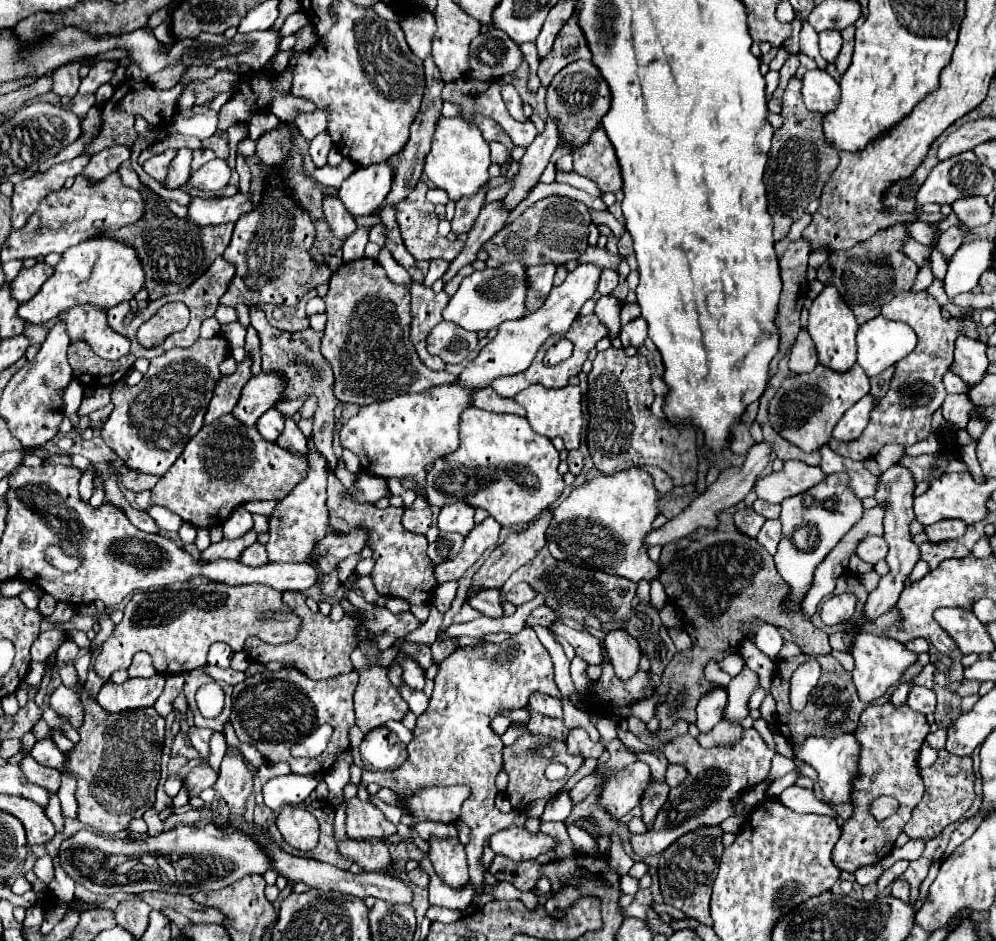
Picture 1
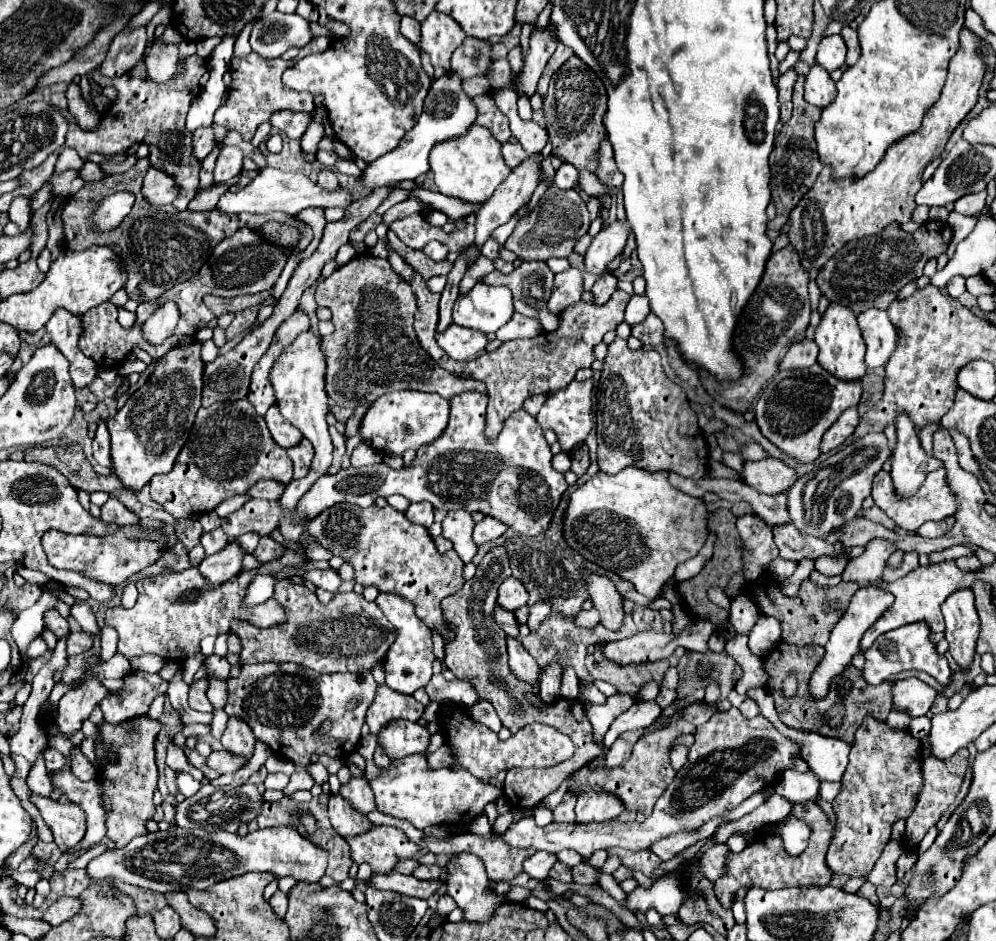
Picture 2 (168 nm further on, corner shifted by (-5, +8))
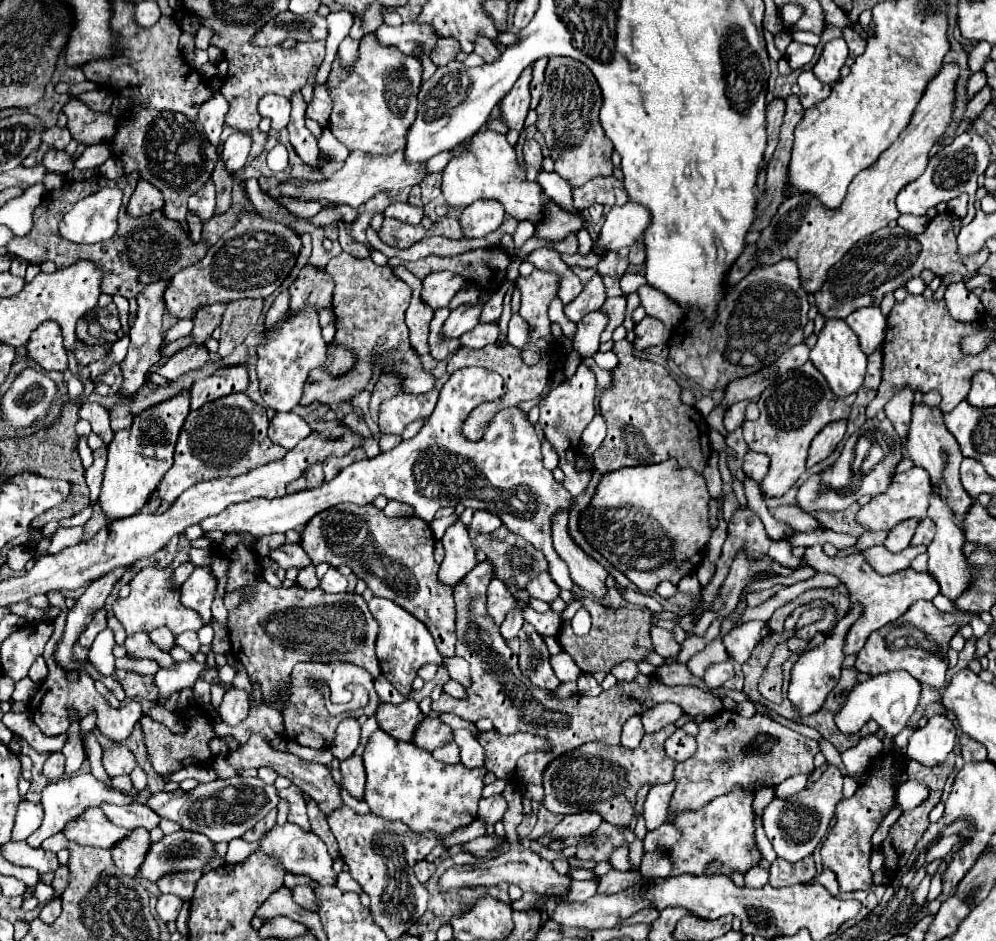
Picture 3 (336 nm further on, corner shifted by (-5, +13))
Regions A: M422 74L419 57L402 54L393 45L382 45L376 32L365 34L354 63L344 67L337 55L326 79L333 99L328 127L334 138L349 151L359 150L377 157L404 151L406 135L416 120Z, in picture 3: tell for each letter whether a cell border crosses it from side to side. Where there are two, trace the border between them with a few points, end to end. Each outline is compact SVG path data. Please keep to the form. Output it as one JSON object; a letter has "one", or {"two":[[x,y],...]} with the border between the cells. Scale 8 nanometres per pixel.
{"A":"one"}

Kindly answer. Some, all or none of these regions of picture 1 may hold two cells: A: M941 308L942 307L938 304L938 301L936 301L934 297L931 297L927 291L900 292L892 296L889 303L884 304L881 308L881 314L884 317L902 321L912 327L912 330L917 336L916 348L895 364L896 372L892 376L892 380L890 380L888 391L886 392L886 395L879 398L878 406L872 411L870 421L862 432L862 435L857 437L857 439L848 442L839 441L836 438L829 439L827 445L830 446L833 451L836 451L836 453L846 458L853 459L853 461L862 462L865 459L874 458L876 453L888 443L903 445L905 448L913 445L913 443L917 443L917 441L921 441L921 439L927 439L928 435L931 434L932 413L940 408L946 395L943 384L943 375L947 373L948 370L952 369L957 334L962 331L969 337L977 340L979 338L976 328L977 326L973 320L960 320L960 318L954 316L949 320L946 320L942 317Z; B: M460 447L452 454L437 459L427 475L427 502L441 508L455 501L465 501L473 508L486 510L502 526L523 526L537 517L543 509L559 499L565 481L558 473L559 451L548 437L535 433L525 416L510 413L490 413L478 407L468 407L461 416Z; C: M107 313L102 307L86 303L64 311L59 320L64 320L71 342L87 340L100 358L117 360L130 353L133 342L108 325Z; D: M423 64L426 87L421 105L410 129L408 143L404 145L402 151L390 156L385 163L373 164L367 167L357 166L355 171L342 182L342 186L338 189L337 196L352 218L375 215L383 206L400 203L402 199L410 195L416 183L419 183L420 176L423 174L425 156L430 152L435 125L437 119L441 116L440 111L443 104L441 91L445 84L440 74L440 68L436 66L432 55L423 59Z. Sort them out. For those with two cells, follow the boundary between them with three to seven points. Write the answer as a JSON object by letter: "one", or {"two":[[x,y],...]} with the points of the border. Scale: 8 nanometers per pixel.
{"A":"one","B":"one","C":"one","D":{"two":[[386,162],[391,166],[392,177],[390,189],[383,200],[383,205]]}}

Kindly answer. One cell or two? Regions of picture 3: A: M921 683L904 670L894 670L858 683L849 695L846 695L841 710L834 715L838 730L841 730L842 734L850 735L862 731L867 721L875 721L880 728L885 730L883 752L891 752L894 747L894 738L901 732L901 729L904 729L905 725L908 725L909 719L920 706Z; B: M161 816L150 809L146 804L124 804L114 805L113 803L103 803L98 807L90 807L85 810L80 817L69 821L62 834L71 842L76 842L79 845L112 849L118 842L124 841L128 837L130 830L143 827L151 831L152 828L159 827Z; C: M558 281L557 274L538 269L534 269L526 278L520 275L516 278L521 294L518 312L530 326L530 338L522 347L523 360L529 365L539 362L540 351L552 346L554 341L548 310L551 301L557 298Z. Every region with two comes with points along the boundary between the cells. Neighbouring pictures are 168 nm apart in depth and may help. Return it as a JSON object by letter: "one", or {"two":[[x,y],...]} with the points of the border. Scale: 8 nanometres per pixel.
{"A":"one","B":{"two":[[97,807],[112,823],[129,831]]},"C":"one"}

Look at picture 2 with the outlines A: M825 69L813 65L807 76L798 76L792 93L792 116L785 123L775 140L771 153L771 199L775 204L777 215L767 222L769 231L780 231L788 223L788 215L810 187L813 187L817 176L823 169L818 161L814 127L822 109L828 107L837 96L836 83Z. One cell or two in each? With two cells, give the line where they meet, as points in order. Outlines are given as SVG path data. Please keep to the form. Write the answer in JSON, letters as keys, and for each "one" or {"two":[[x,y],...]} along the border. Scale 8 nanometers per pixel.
{"A":{"two":[[805,76],[803,80],[803,97],[809,103],[821,109]]}}

